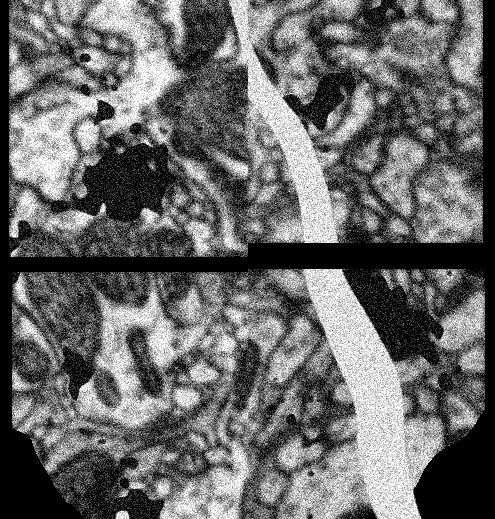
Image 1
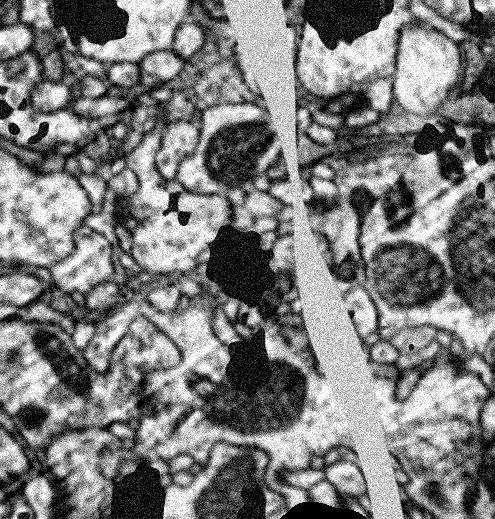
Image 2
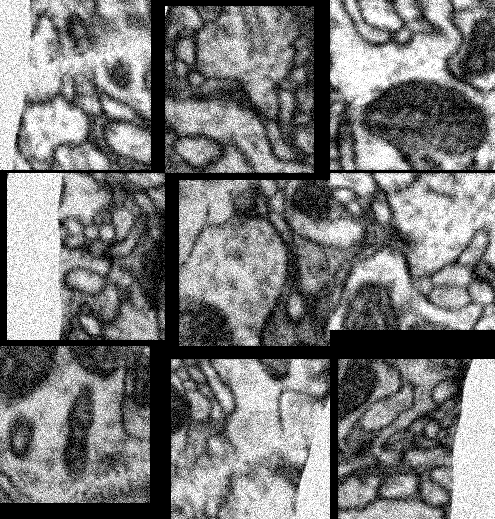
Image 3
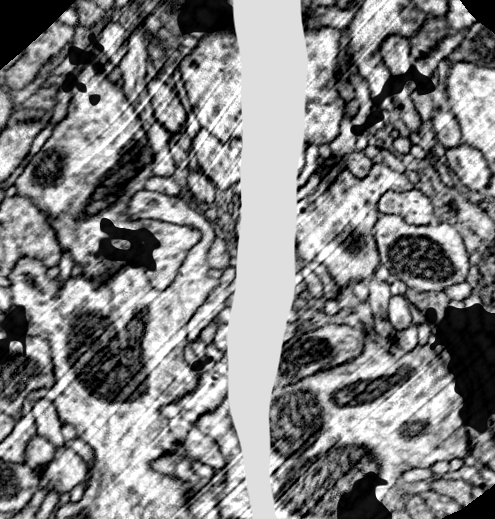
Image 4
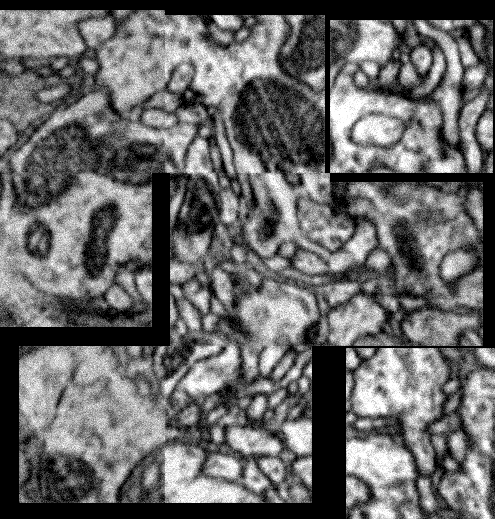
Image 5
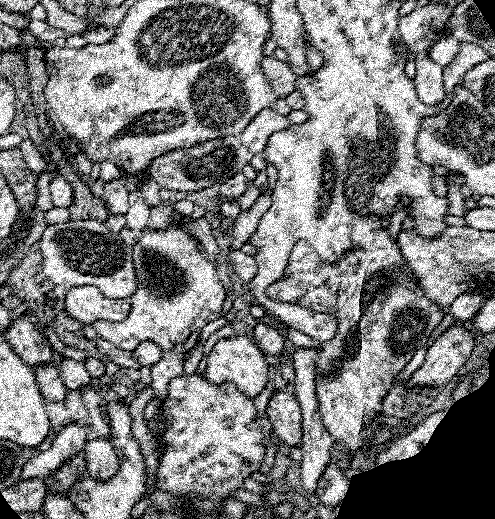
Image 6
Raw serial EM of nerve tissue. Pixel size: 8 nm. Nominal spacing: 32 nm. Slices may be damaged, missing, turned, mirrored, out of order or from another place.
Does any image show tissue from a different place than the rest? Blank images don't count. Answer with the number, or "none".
none

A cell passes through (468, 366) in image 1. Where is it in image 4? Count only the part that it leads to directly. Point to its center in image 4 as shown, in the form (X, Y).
(395, 52)

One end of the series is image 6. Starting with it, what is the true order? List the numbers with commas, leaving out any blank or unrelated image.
6, 4, 2, 3, 5, 1

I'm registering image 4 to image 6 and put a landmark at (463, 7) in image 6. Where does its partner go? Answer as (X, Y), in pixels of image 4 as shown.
(21, 495)

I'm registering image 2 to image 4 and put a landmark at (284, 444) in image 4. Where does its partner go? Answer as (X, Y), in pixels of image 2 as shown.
(429, 291)

